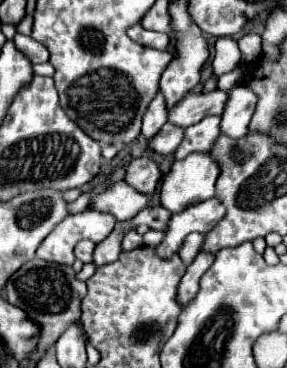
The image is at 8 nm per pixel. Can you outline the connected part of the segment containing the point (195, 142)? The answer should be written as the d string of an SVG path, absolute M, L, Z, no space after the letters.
M208 115L200 123L184 129L184 139L174 151L174 159L182 161L190 153L206 153L214 145L214 139L220 135L220 117Z

